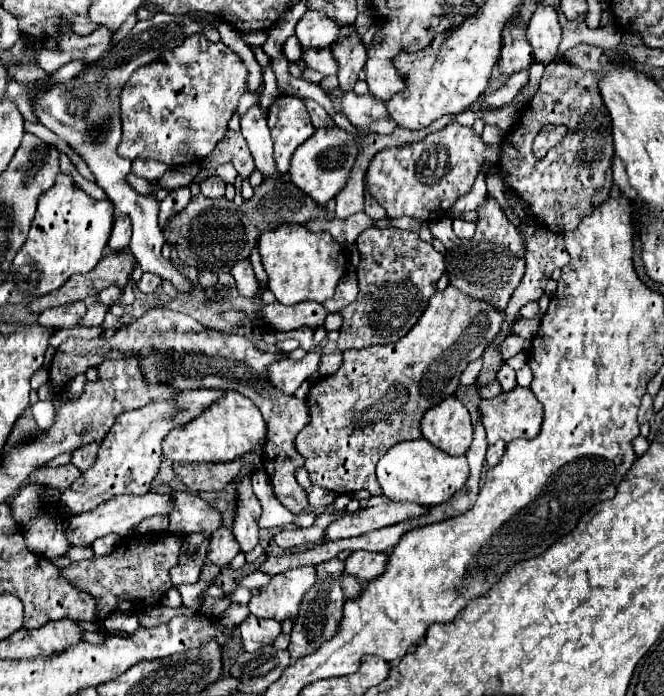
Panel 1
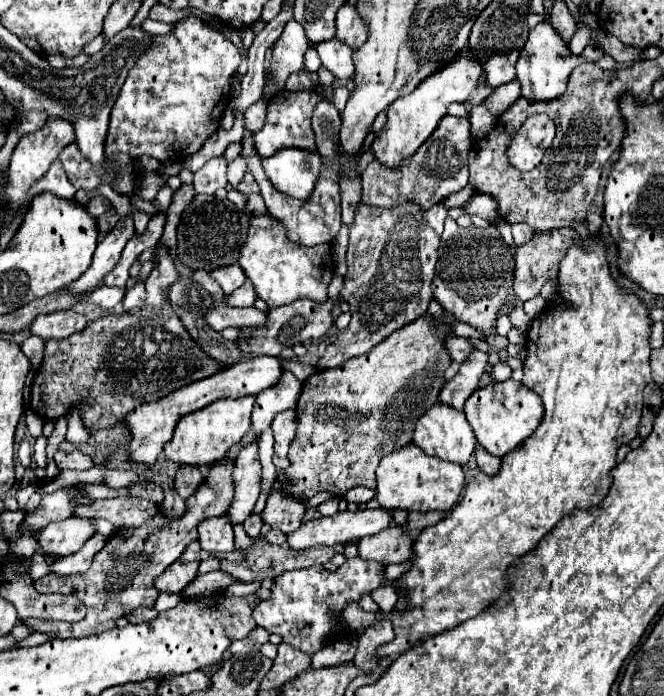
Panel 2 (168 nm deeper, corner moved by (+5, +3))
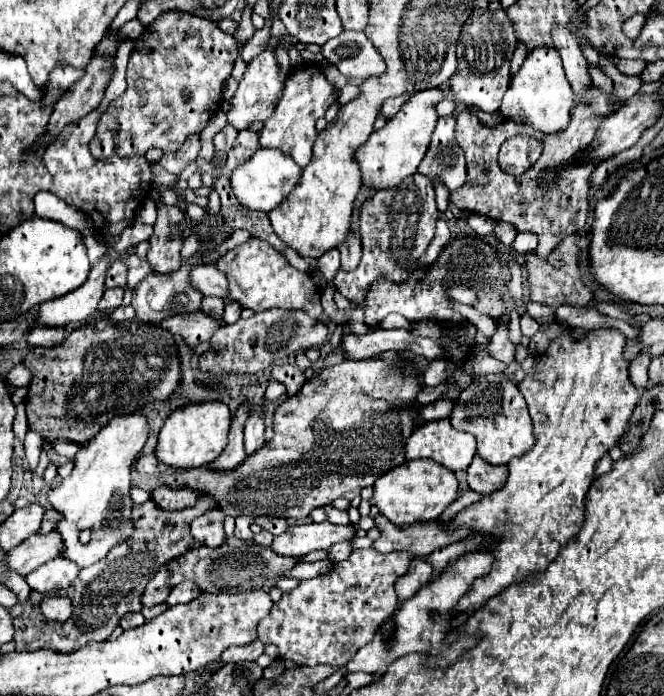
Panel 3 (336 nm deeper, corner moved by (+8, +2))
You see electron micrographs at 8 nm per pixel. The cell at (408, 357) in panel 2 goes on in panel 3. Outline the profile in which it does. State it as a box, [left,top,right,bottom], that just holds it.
[163,358,421,520]

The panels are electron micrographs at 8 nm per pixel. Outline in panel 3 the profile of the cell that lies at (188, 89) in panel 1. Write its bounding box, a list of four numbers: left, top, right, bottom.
[89,10,239,158]

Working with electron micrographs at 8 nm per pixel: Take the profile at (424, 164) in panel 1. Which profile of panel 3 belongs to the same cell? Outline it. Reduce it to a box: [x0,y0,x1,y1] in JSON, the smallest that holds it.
[417,118,467,190]

